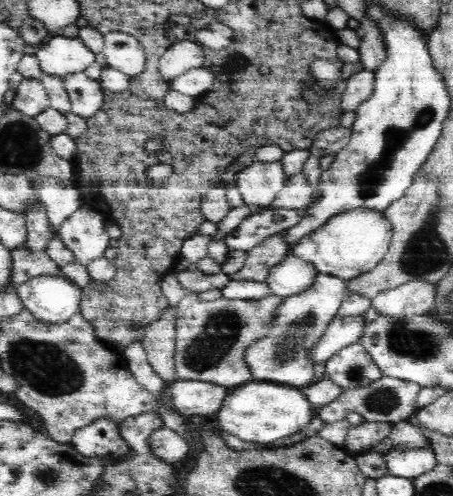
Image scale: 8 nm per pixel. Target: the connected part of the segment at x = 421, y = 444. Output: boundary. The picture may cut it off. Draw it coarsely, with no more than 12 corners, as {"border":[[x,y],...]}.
{"border":[[408,420],[393,425],[388,437],[364,452],[388,452],[430,450],[431,441],[422,428]]}

